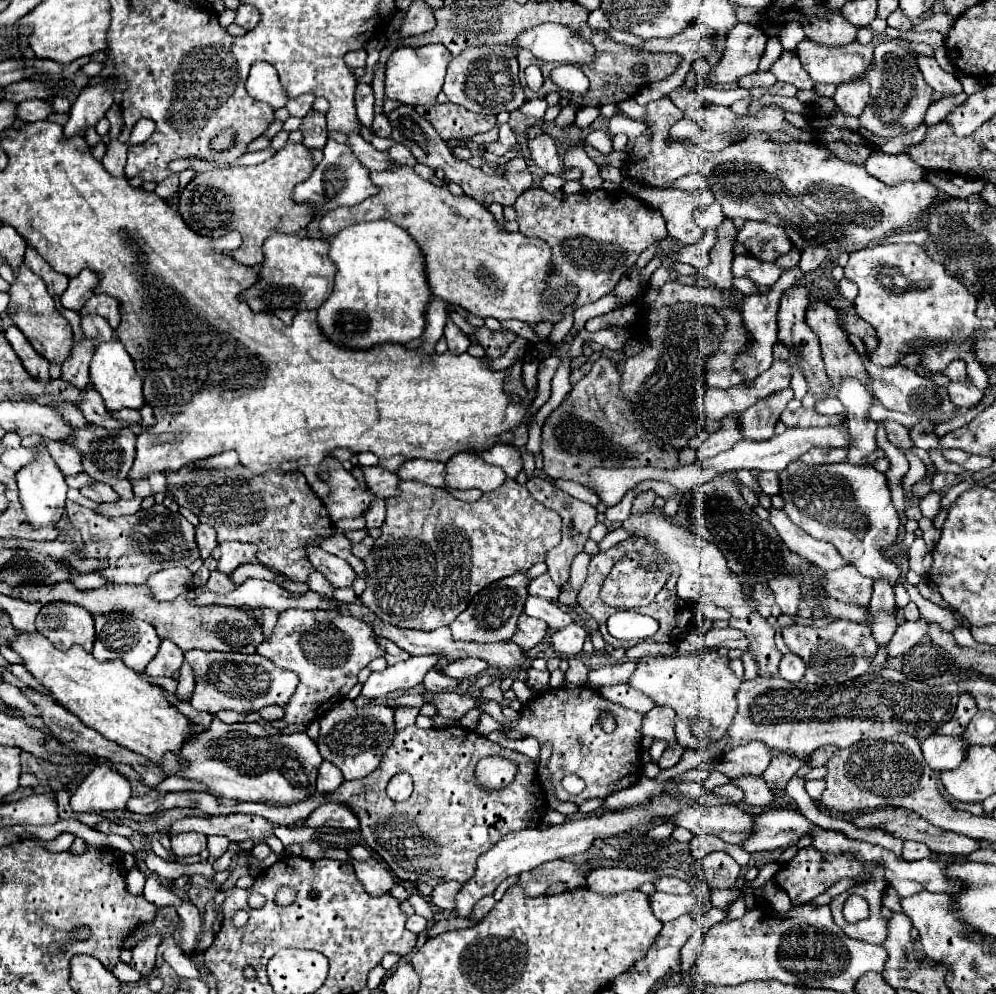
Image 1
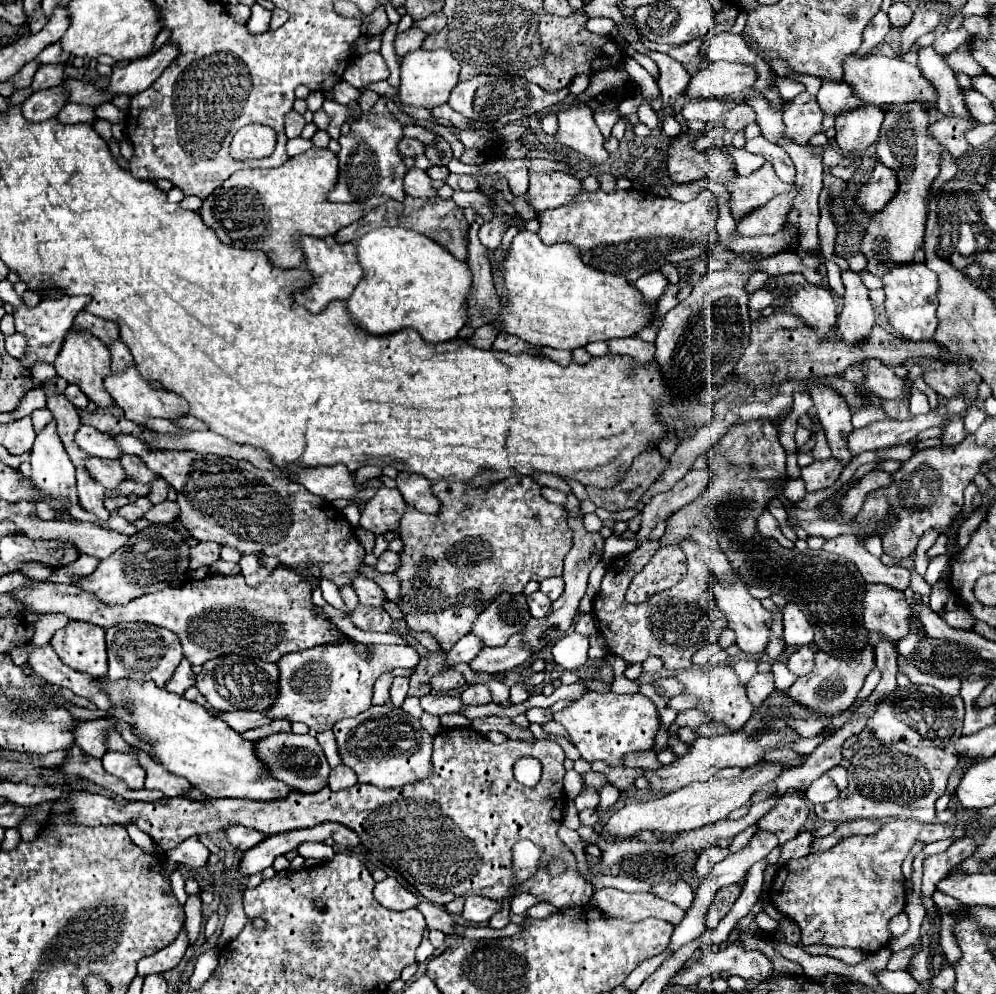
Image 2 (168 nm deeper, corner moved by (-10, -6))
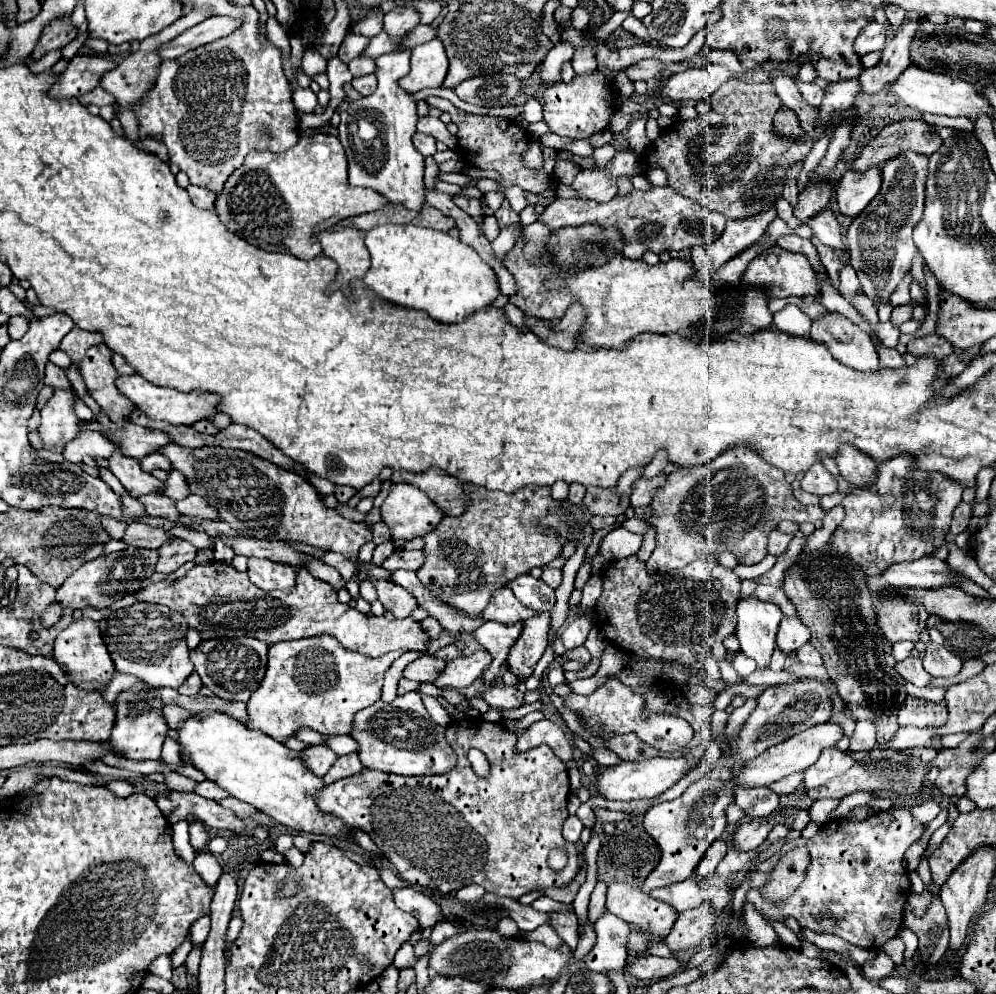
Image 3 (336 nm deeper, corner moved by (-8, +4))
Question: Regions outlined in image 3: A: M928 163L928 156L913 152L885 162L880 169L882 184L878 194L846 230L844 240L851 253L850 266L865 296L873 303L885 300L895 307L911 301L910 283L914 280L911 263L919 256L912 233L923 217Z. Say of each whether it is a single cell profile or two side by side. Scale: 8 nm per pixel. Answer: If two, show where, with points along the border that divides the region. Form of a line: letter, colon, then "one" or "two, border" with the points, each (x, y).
A: two, border (910, 271), (888, 296), (888, 300)

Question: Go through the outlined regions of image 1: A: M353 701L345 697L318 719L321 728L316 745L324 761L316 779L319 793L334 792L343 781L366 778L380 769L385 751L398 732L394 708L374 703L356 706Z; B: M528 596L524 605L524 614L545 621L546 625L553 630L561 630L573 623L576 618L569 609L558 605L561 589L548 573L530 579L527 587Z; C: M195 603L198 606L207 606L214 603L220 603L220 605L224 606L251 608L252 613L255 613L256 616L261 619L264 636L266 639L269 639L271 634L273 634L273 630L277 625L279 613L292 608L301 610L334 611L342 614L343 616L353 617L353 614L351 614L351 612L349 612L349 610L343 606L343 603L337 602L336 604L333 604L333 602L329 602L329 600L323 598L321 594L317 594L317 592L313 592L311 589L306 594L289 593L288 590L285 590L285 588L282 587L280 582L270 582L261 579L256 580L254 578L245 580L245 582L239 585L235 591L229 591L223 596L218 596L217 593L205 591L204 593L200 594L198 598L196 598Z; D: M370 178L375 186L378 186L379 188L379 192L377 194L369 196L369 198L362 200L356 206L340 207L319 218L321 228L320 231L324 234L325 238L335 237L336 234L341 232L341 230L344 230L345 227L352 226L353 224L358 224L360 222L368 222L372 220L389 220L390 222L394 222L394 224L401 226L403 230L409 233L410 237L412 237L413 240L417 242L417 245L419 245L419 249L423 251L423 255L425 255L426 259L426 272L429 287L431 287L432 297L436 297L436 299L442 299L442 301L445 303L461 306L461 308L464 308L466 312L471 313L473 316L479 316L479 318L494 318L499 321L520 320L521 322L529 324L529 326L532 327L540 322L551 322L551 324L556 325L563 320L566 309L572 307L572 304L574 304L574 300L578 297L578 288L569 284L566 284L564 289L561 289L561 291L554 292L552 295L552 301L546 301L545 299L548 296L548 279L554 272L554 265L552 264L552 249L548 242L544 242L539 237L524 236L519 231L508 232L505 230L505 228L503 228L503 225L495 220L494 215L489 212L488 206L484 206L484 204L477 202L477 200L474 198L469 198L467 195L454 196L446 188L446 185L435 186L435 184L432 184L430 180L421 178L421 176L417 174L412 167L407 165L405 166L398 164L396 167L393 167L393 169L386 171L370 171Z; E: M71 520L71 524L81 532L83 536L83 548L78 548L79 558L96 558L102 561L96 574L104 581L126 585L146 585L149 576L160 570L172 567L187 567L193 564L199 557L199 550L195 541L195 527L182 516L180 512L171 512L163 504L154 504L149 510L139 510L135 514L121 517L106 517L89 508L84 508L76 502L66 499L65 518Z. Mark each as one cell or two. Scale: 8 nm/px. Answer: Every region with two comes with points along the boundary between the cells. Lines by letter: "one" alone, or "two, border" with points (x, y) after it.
A: two, border (324, 761), (330, 761), (340, 771), (344, 780)
B: two, border (528, 595), (539, 595), (557, 603)
C: two, border (251, 608), (269, 608), (278, 613)
D: one
E: one

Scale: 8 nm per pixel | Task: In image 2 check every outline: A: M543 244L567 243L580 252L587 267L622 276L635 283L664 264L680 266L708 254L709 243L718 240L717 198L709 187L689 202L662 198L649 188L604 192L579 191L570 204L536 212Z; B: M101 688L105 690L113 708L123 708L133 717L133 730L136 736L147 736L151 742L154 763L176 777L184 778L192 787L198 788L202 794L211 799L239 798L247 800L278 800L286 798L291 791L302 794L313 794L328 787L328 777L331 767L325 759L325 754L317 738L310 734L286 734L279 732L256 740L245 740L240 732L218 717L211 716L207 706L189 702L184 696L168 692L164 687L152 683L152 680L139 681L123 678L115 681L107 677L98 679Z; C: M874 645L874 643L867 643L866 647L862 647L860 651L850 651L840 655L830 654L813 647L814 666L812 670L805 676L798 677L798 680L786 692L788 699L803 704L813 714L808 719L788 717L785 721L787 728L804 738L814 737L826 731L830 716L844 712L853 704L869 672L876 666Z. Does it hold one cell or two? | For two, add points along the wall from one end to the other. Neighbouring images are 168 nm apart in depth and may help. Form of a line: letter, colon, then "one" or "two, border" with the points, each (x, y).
A: one
B: two, border (254, 742), (255, 755), (265, 768), (264, 771), (272, 778), (285, 783), (292, 790)
C: one

